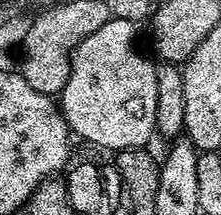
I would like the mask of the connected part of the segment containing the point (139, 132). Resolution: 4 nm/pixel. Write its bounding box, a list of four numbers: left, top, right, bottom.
[61,18,157,152]

